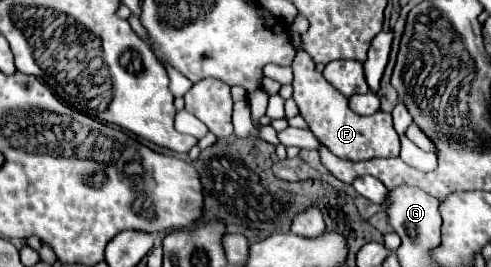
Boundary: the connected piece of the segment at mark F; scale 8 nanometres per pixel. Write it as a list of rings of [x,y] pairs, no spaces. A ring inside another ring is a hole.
[[[298,50],[296,52],[296,58],[292,62],[292,70],[294,70],[294,82],[292,82],[292,88],[294,88],[294,102],[300,110],[300,116],[308,122],[312,134],[330,150],[334,152],[336,156],[342,156],[346,160],[368,160],[368,158],[390,158],[390,156],[398,156],[400,152],[400,138],[392,126],[392,114],[388,112],[382,112],[378,110],[376,114],[372,116],[358,116],[354,114],[350,108],[348,108],[348,98],[342,96],[332,84],[326,84],[326,78],[314,70],[314,60],[310,58],[308,52],[304,50]]]

